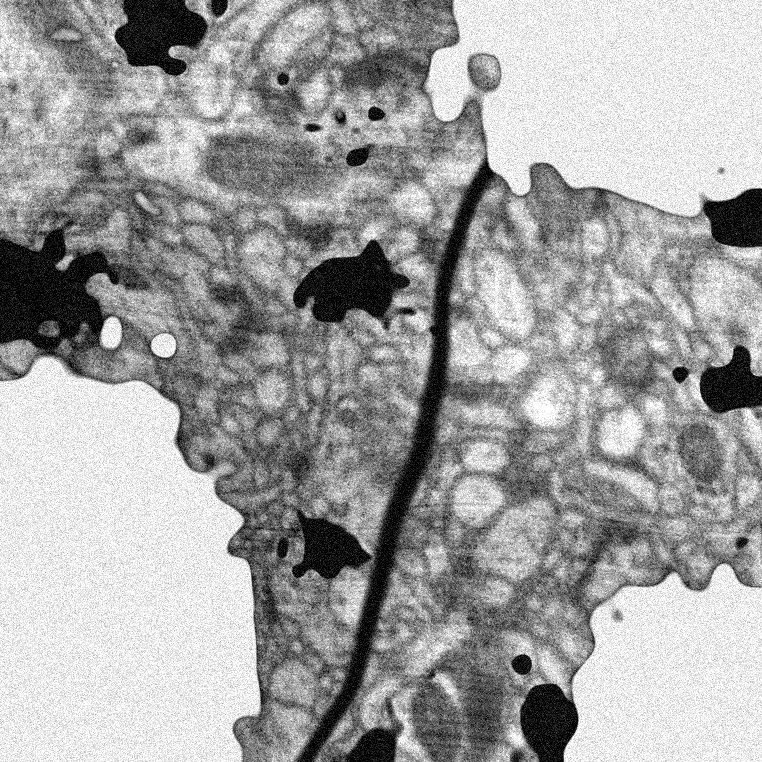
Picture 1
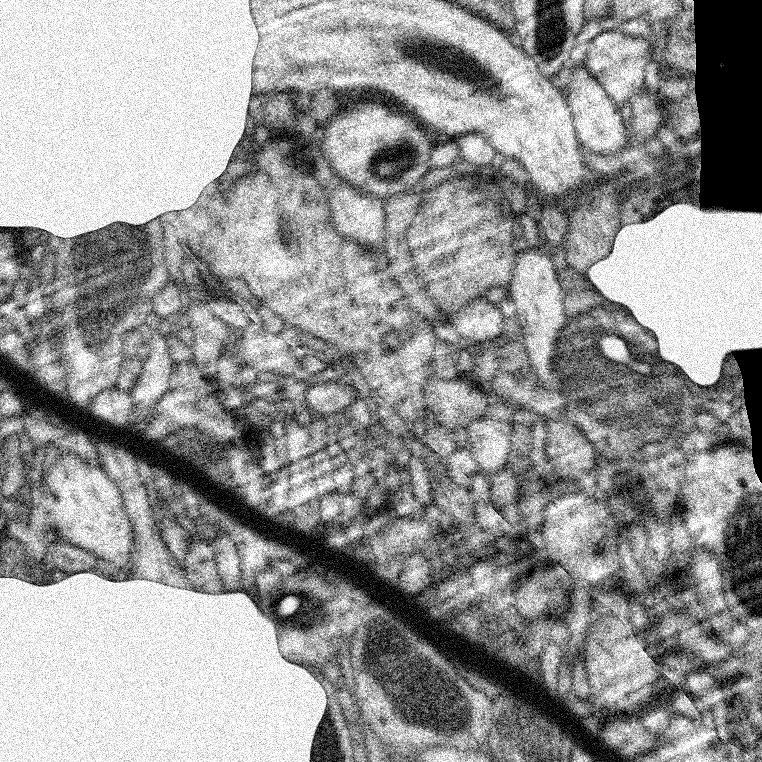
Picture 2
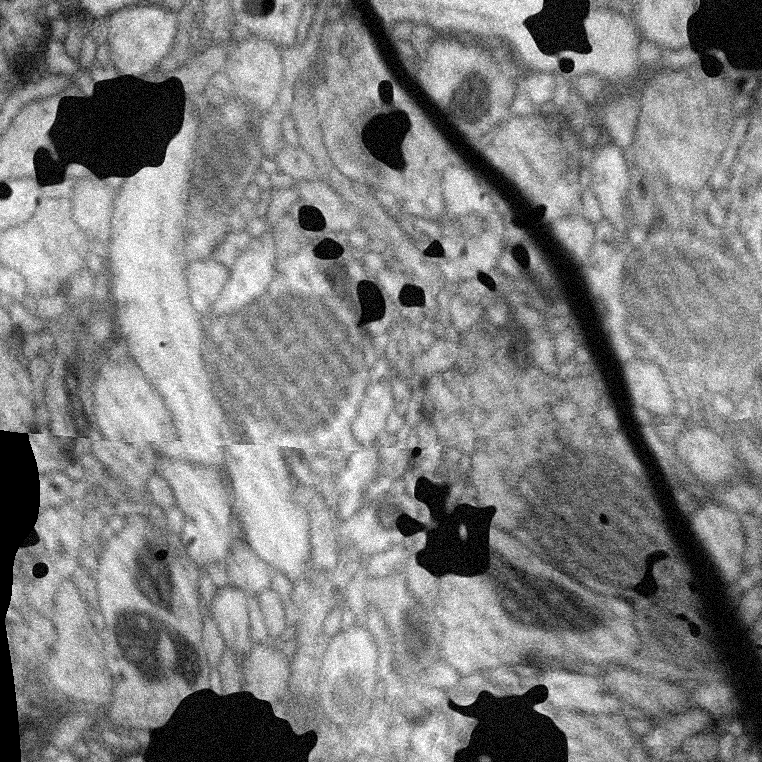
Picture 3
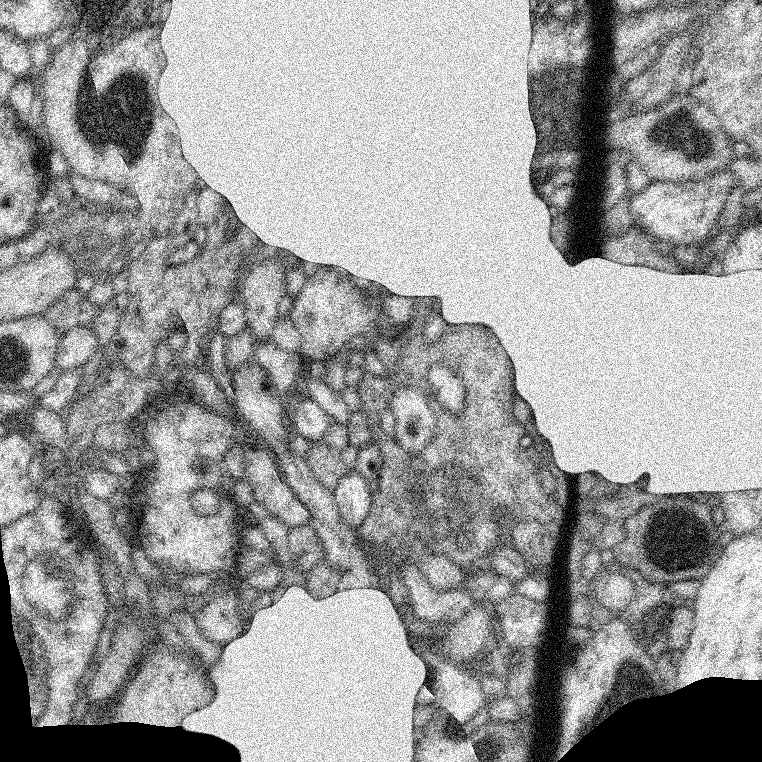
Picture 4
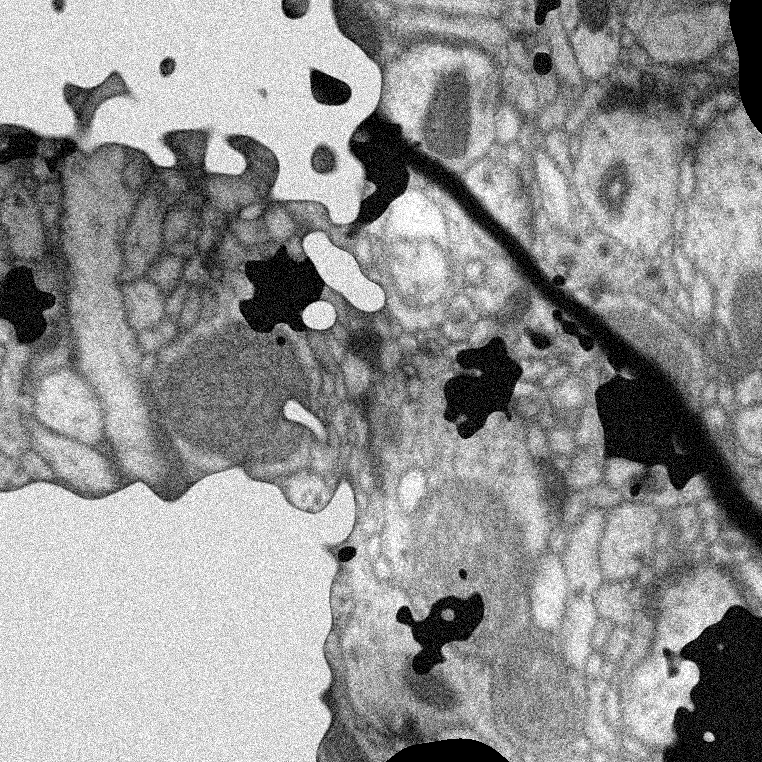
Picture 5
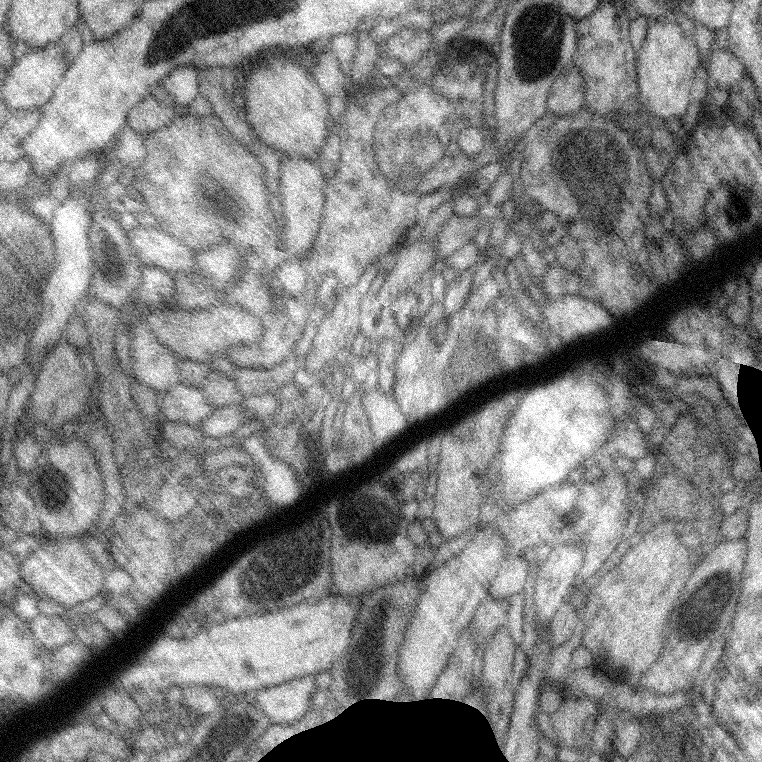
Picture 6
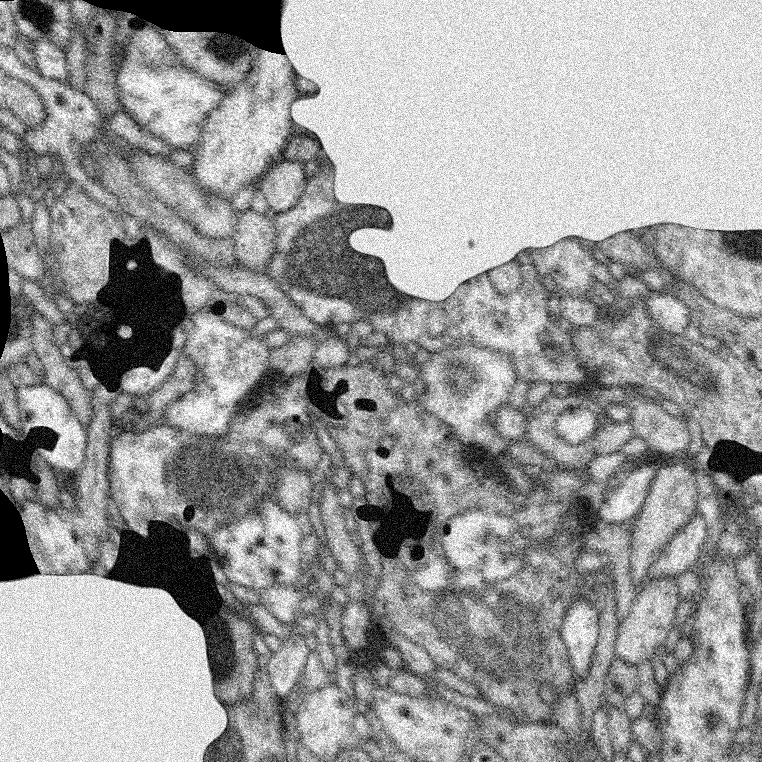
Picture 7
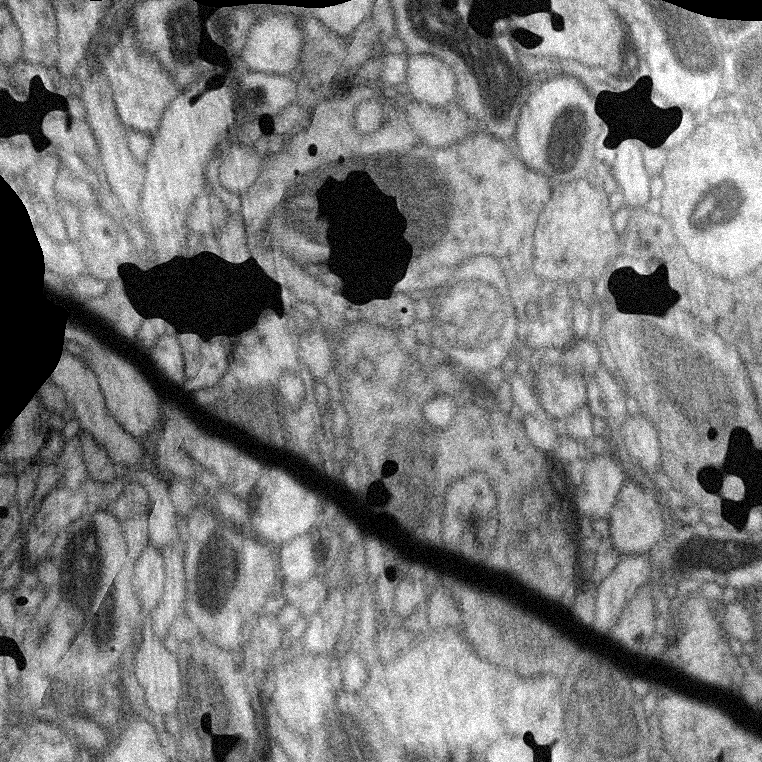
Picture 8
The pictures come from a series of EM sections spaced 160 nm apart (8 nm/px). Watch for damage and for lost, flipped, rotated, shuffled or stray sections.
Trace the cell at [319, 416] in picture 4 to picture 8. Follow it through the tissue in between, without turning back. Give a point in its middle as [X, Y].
[595, 499]

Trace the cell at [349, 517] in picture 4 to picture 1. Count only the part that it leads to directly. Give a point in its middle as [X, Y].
[478, 496]

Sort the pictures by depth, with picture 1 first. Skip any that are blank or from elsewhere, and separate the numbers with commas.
1, 4, 7, 8, 5, 3, 2, 6

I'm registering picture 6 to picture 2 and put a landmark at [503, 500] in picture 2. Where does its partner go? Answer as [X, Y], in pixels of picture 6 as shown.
[145, 435]

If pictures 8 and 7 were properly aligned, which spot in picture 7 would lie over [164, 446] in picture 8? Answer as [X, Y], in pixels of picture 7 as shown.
[125, 494]

